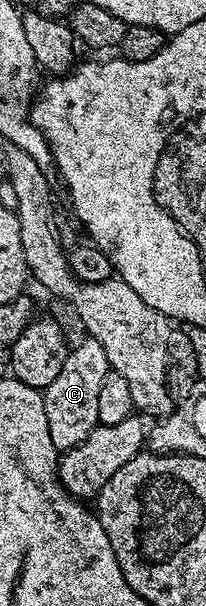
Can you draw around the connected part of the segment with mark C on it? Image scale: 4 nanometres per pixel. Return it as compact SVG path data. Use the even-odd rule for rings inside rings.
M88 336L81 345L68 351L61 372L43 392L46 419L49 420L49 436L56 450L66 452L77 448L99 425L98 393L101 392L102 381L109 370L108 356L96 338Z

